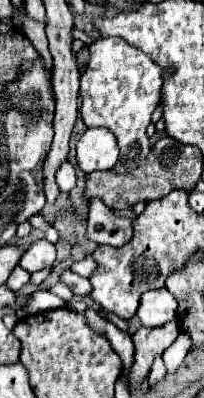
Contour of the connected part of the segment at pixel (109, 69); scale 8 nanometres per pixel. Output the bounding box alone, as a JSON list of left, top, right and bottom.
[81,37,161,175]

